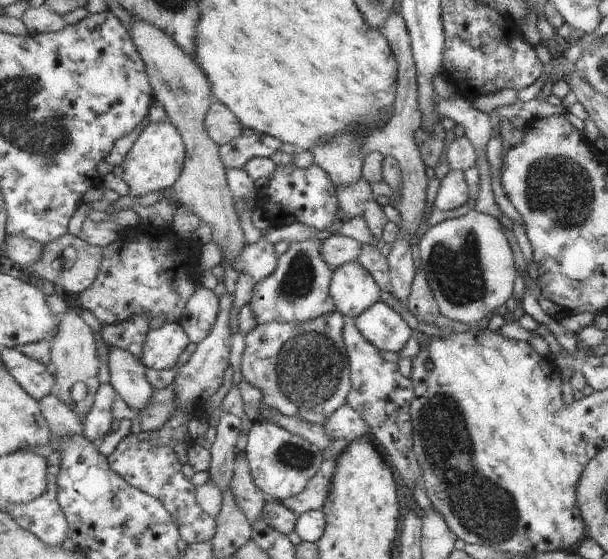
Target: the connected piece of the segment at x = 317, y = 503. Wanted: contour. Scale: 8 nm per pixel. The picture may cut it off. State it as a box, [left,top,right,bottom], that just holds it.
[268,458,336,515]

